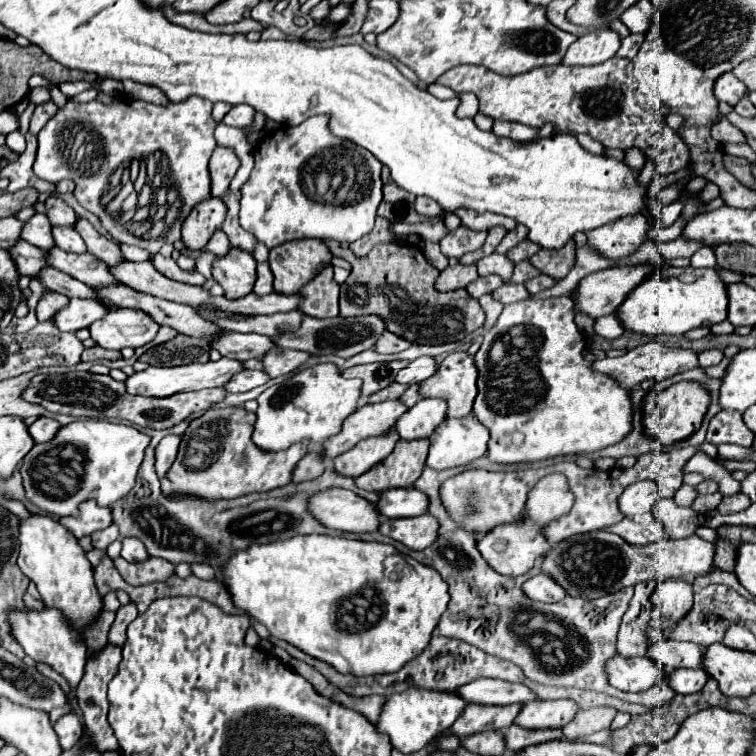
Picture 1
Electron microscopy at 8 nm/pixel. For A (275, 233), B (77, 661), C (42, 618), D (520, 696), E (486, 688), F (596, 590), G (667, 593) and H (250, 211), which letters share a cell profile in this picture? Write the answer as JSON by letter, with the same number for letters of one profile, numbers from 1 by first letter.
{"A":1,"B":2,"C":2,"D":3,"E":3,"F":4,"G":5,"H":1}

